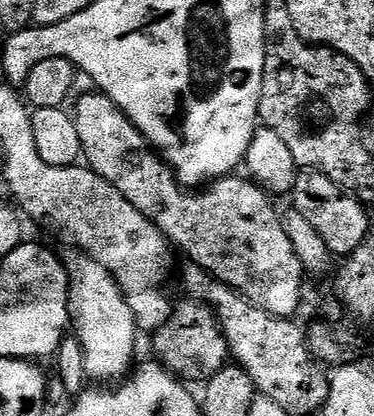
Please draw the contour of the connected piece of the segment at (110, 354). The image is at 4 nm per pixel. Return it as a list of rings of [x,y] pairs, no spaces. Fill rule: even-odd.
[[[67,255],[64,260],[66,272],[70,275],[70,315],[73,331],[86,355],[87,373],[93,379],[95,376],[98,382],[121,381],[135,363],[134,343],[140,337],[138,323],[134,321],[122,288],[112,274],[91,256],[73,255]]]

